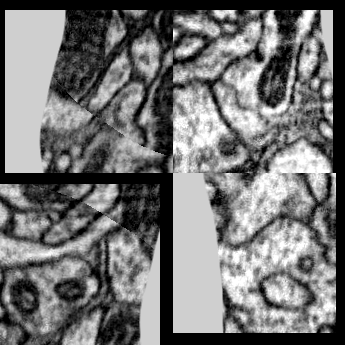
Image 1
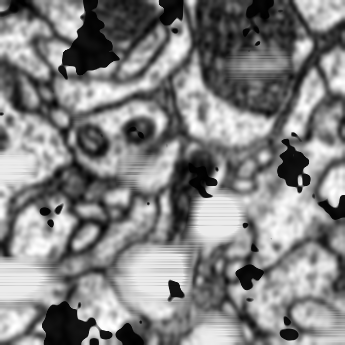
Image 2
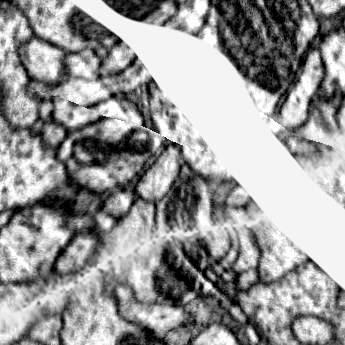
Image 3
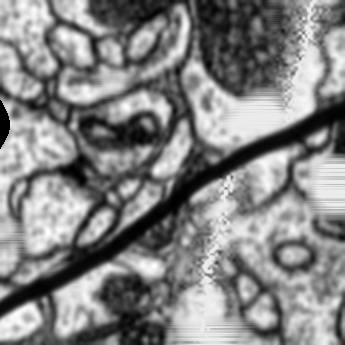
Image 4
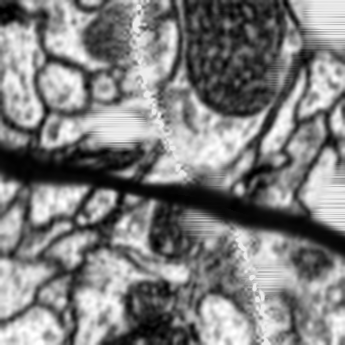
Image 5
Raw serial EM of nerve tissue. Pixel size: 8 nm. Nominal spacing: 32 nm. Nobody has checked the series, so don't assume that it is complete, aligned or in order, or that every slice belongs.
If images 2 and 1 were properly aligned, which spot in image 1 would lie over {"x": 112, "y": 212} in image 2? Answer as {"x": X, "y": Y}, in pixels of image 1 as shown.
{"x": 221, "y": 25}

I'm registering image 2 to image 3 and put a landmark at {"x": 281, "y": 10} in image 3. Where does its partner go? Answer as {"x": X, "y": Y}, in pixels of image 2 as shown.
{"x": 272, "y": 37}

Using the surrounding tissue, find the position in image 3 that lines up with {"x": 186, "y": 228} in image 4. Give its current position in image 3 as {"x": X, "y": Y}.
{"x": 207, "y": 277}

